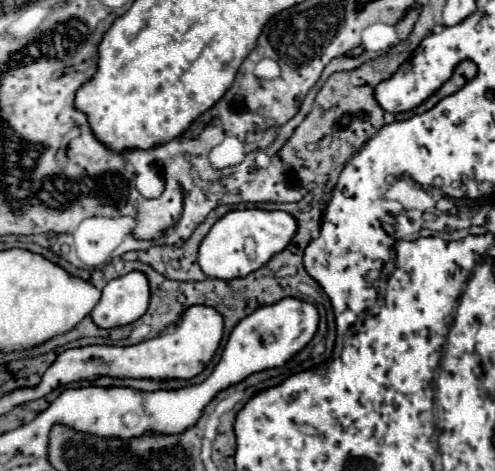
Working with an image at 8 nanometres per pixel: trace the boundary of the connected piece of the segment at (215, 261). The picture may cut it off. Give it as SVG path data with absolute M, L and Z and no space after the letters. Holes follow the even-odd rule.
M248 208L248 210L232 210L224 214L208 232L208 236L202 240L200 250L198 250L198 264L202 272L210 278L222 278L222 280L232 280L246 276L260 266L264 266L276 252L284 250L288 246L288 240L292 240L292 232L296 232L296 220L288 212L280 210L258 210L258 208ZM246 238L256 240L256 258L250 258L244 252L244 242Z

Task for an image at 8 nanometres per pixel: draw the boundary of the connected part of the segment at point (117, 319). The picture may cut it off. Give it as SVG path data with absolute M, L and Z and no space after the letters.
M132 270L120 278L110 280L102 298L92 310L92 320L100 328L124 326L146 314L150 300L150 282L140 270Z

